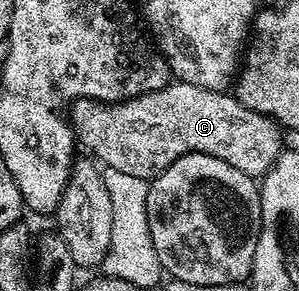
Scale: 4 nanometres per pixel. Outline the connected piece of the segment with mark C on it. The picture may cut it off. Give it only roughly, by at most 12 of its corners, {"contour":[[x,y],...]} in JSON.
{"contour":[[175,80],[81,97],[74,136],[103,166],[153,179],[207,153],[261,179],[278,122]]}

